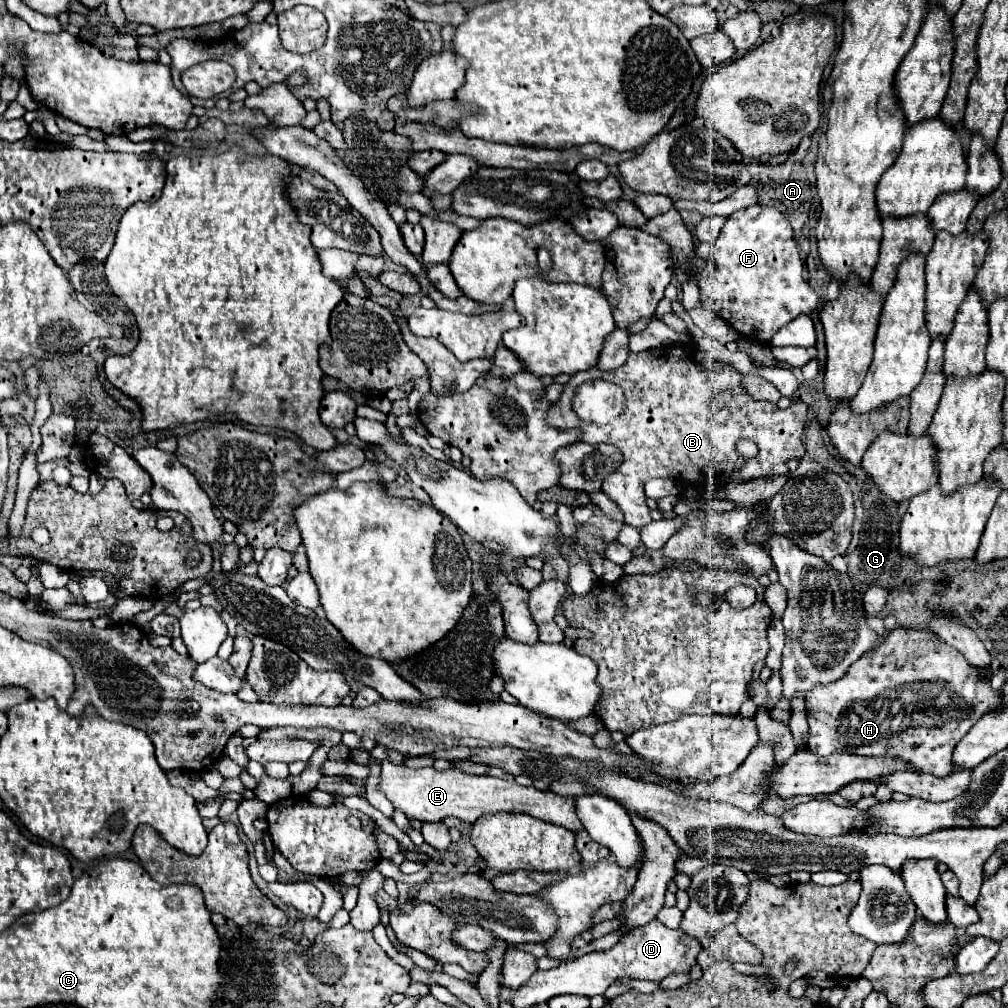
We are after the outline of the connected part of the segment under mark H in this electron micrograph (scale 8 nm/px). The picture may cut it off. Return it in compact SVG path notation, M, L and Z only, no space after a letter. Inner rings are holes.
M898 627L878 649L852 663L844 677L808 691L806 715L810 733L806 747L820 757L834 751L860 757L892 755L912 763L918 773L950 775L950 757L956 743L978 719L1002 707L1002 691L992 689L990 677L992 669L976 671L960 651L948 647L934 633ZM982 673L988 673L988 679ZM950 693L956 693L956 699ZM924 707L940 707L940 727L924 725ZM948 711L954 711L954 717L948 717Z

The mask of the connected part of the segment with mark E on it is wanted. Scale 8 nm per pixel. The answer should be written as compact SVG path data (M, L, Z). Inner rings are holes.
M390 761L382 763L380 775L380 791L388 797L394 809L402 811L408 819L418 819L422 823L428 821L442 821L446 817L458 817L464 823L474 823L484 813L530 813L542 821L562 825L570 831L580 831L582 823L574 813L574 799L560 797L552 791L538 791L536 787L522 787L516 781L504 781L490 775L478 777L458 769L436 771L434 767L412 769L406 765L394 765Z

